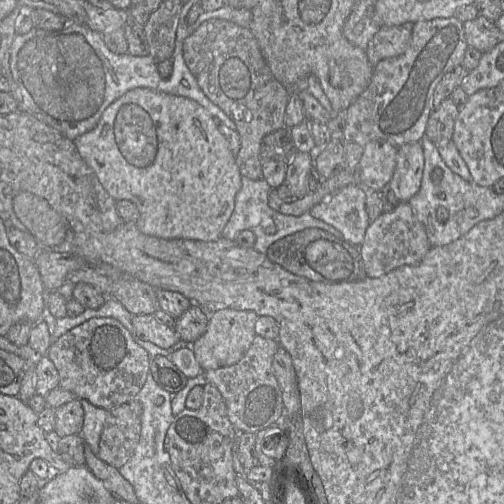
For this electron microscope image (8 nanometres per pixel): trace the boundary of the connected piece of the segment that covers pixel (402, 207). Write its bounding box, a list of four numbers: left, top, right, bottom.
[359,202,430,277]

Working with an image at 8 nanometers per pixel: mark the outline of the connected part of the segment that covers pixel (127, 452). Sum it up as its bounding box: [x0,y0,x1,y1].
[97,403,140,470]

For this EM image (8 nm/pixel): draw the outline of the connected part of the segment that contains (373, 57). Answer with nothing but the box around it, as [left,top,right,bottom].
[365,23,412,67]

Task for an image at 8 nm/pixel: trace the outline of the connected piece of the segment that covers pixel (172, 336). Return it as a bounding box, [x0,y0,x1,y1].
[132,315,180,349]

